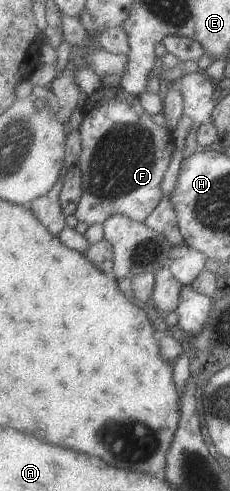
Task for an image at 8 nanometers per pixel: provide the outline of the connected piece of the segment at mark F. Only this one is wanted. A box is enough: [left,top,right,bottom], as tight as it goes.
[75,86,177,225]

